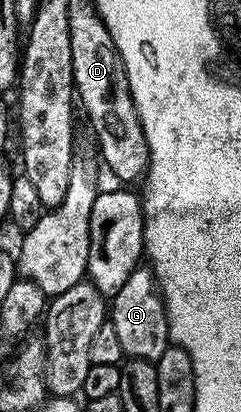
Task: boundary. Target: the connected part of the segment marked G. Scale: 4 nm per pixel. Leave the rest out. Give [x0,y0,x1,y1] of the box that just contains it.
[110,267,170,362]

